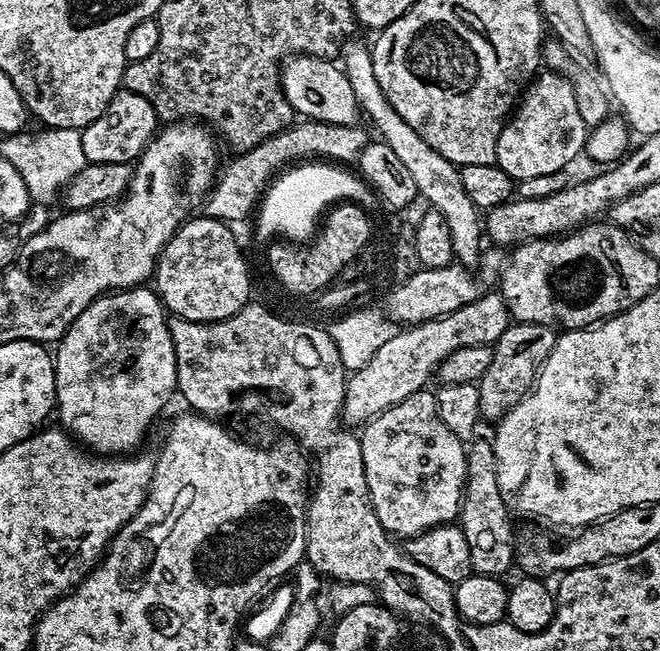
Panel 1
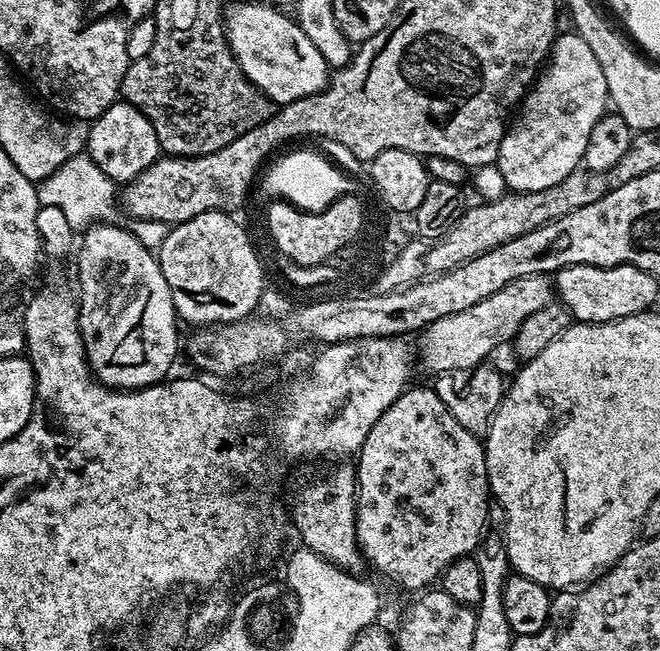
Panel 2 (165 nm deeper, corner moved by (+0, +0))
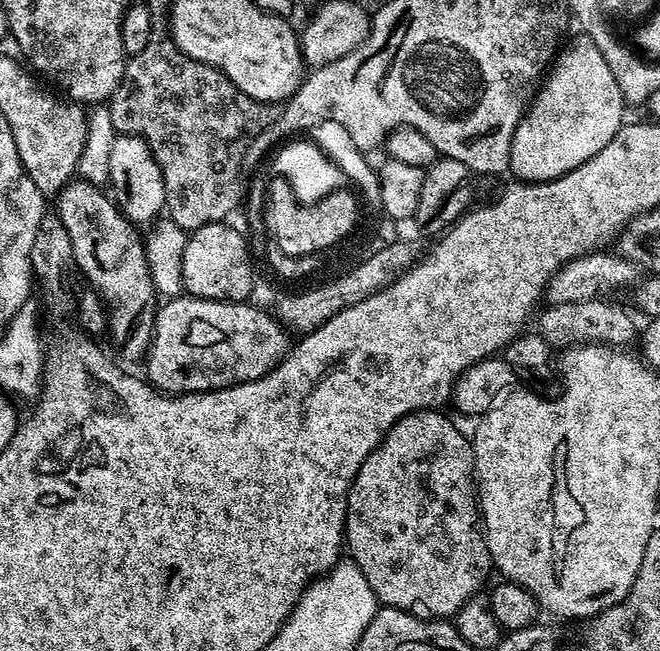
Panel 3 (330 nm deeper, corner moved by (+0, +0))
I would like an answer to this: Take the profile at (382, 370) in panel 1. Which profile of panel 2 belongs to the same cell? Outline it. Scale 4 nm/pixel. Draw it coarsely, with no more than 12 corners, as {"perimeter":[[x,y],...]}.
{"perimeter":[[545,273],[423,329],[431,374],[475,368],[553,303]]}

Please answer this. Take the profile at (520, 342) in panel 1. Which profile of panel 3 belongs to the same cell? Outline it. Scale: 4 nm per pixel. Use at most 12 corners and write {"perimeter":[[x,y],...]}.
{"perimeter":[[607,299],[541,307],[552,350],[628,346],[638,324]]}

